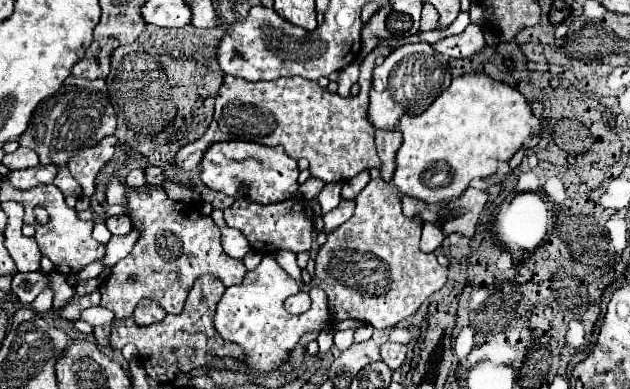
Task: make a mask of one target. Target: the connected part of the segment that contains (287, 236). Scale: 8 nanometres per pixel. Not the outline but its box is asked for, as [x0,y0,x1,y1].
[224,197,314,255]

